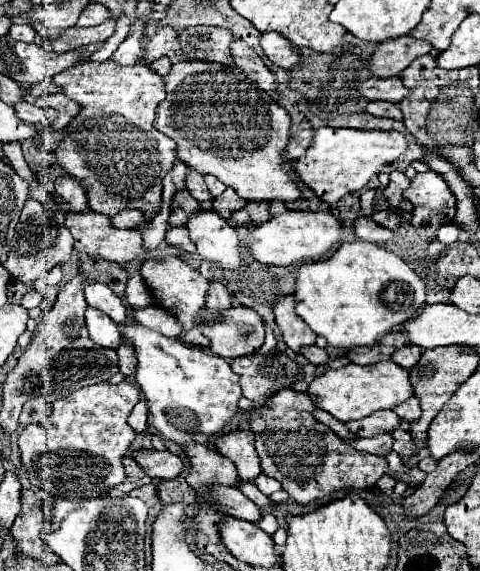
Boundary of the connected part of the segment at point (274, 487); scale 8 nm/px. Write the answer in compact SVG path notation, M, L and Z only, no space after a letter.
M260 473L260 475L254 479L254 483L256 483L256 487L258 487L264 495L272 495L272 493L276 493L276 491L282 489L282 485L280 485L276 479L272 479L272 477L264 475L264 473Z

